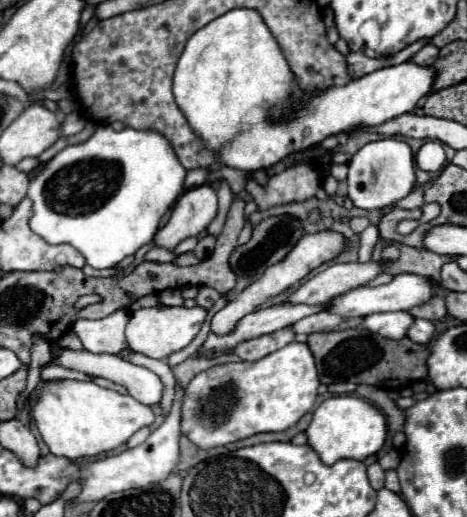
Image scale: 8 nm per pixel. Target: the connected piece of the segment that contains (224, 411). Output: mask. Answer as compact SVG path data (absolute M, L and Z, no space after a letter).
M291 342L255 362L213 366L183 388L181 432L197 448L209 450L261 432L287 430L315 406L319 384L315 358L301 342Z

